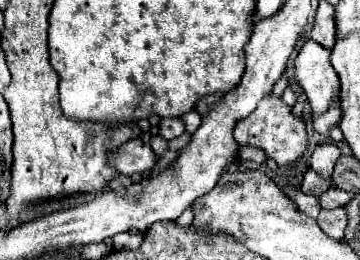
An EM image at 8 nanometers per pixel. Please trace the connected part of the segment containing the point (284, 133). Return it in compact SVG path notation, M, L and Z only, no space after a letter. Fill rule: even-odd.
M272 92L270 96L266 96L266 100L262 100L262 104L250 116L242 118L242 122L234 126L234 140L240 146L262 148L268 158L274 158L278 162L278 166L292 166L306 152L308 146L304 120L300 116L294 116L292 108Z

